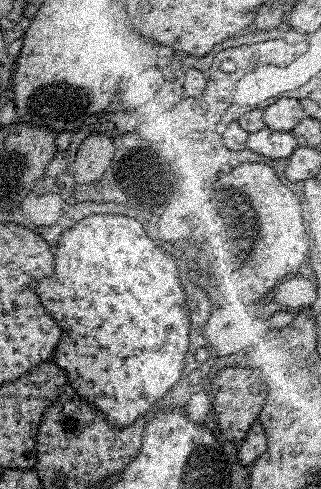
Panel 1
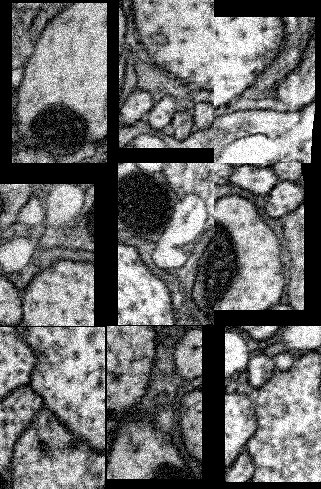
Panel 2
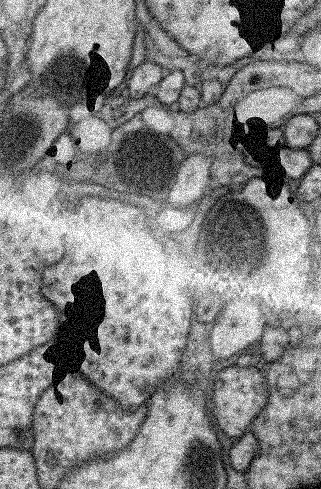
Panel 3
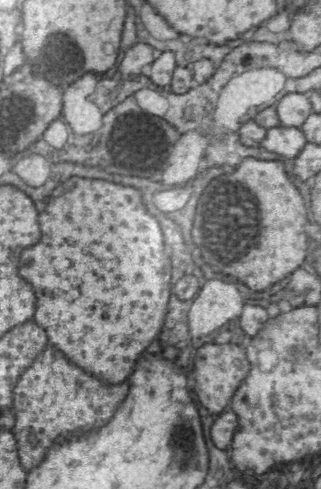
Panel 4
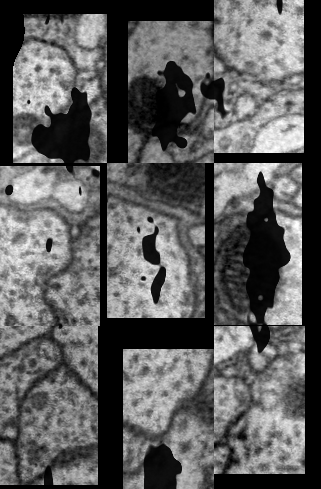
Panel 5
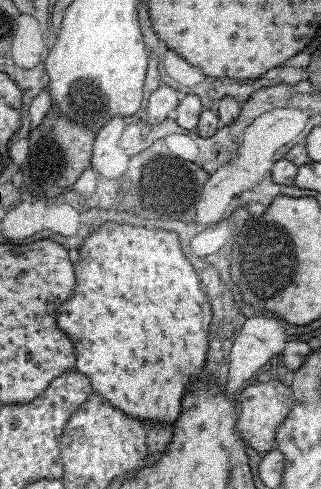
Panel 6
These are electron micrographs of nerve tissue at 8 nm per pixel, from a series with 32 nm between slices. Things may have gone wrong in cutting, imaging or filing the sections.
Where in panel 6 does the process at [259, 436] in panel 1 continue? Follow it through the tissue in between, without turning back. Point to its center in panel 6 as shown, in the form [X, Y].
[271, 470]

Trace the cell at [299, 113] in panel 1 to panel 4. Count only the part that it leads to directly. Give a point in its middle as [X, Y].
[293, 109]

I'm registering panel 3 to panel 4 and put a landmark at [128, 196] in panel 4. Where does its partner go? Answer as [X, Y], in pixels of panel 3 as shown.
[134, 214]

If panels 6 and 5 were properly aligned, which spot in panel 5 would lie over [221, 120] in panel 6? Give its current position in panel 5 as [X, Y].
[236, 115]

